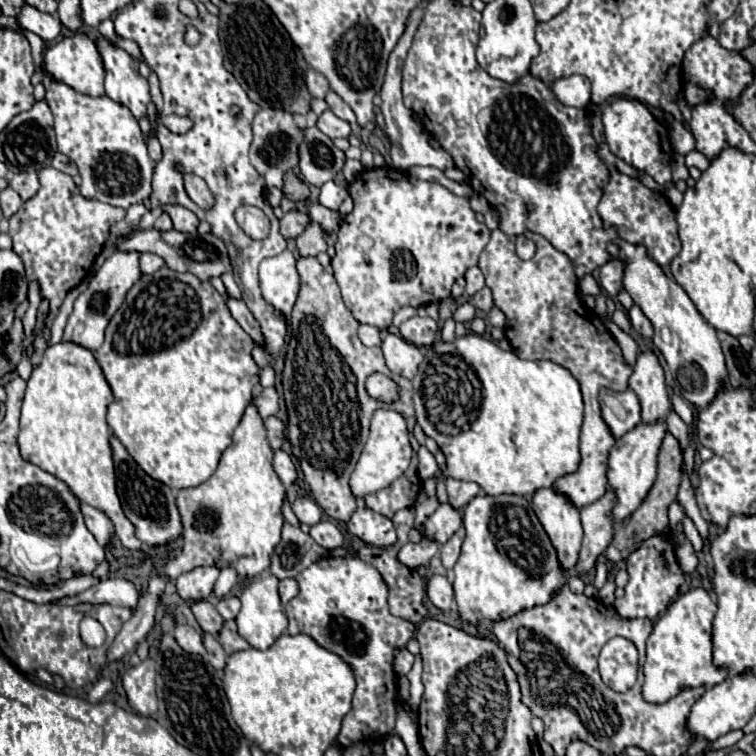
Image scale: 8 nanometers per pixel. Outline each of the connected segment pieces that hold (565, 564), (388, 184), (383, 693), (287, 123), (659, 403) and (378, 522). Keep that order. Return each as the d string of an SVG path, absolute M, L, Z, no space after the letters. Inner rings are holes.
M553 488L535 492L533 510L557 550L561 568L571 570L579 560L583 540L579 510Z
M387 166L363 170L349 184L349 194L355 202L355 208L343 216L339 224L331 266L335 270L335 278L341 286L347 308L359 322L371 324L379 330L387 330L391 326L393 314L403 306L419 308L423 304L449 298L453 282L463 276L467 268L477 266L479 254L491 236L491 230L475 218L475 212L471 210L467 198L455 196L441 184L423 182L411 174L391 170ZM395 256L403 256L407 262L401 270L401 280L395 276Z
M357 556L321 558L303 570L295 580L299 584L299 594L285 604L289 634L303 632L321 648L343 658L353 668L357 682L351 710L343 718L343 726L335 744L347 748L375 734L379 734L379 738L397 736L395 720L399 712L399 698L393 654L397 654L411 640L415 626L403 618L395 618L389 612L387 584L371 564Z
M261 108L255 114L255 120L253 120L253 142L251 142L249 158L251 158L253 168L265 178L267 186L283 188L285 172L297 168L299 152L295 152L295 140L297 140L297 150L299 150L299 144L303 142L303 128L299 128L293 122L293 114L291 112L277 110L277 108Z
M645 350L637 356L629 388L639 396L643 422L665 420L671 412L671 400L665 386L665 372L653 350Z
M359 504L353 518L347 524L347 530L355 536L359 536L369 546L391 546L395 544L395 528L393 522L373 510L369 510L365 504Z

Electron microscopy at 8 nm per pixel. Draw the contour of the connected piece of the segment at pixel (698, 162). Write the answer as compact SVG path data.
M693 150L693 152L689 152L689 154L685 156L685 166L687 166L687 168L695 166L695 168L699 168L699 170L705 170L705 166L709 166L709 160L707 160L701 152Z

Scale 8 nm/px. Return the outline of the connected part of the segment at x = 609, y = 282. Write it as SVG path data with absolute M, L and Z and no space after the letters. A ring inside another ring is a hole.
M611 260L605 266L601 266L601 288L609 296L617 296L617 292L623 288L621 286L621 274L623 274L623 264L619 260Z

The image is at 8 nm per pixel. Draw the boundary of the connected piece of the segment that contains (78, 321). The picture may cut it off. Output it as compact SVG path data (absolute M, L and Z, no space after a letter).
M115 250L99 268L99 272L91 278L89 288L79 294L79 298L73 304L73 312L69 316L63 340L67 342L75 342L81 344L89 350L97 350L103 342L103 334L105 328L111 320L111 316L117 312L117 308L123 304L125 294L129 292L129 288L141 278L141 270L139 270L139 256L141 252L121 252Z

